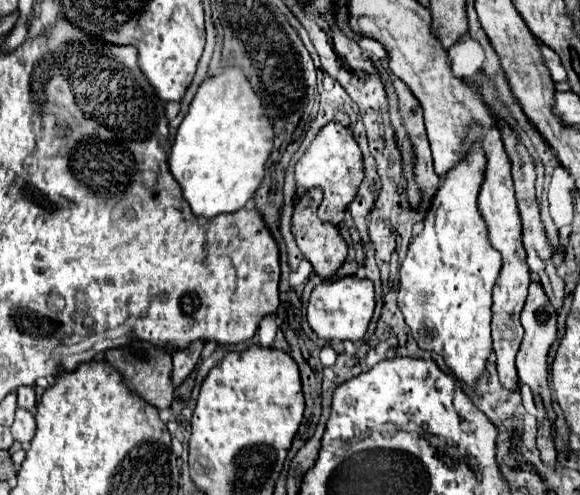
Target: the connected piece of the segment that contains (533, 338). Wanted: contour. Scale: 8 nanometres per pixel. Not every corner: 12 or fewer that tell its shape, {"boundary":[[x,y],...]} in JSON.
{"boundary":[[531,284],[521,312],[525,328],[517,374],[541,396],[555,428],[547,386],[557,312],[541,284]]}

